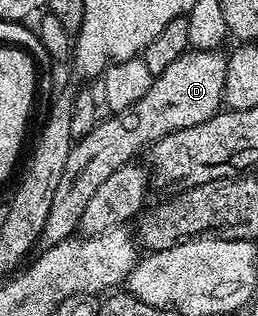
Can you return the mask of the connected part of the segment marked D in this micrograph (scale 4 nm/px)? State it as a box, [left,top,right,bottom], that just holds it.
[41,50,227,249]

